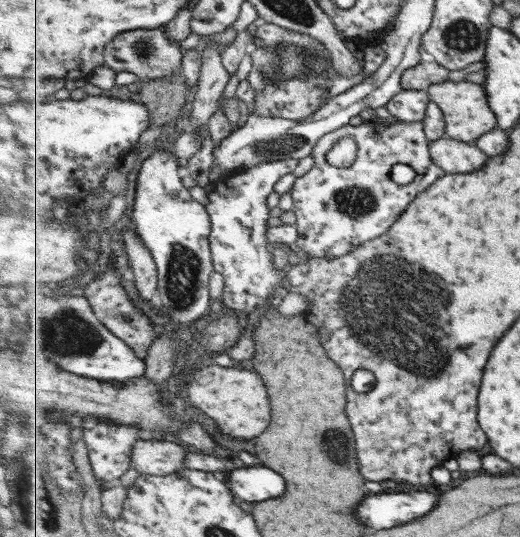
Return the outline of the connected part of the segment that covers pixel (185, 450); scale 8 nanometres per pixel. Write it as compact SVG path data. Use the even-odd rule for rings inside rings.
M161 439L137 440L134 443L133 466L141 474L167 476L187 469L185 458L191 450L183 443Z

